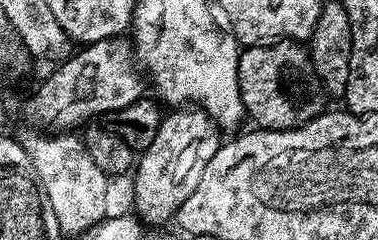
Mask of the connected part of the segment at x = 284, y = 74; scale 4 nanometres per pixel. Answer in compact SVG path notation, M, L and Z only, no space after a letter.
M281 39L244 46L239 53L239 88L246 118L252 119L255 122L252 124L259 129L288 131L291 127L299 127L302 123L316 119L325 111L323 85L315 72L310 50L299 41Z

